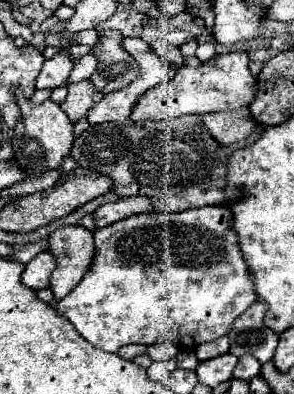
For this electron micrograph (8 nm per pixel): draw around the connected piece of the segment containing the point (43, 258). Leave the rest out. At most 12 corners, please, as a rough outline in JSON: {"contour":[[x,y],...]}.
{"contour":[[40,252],[26,264],[22,284],[34,290],[50,286],[56,258]]}

